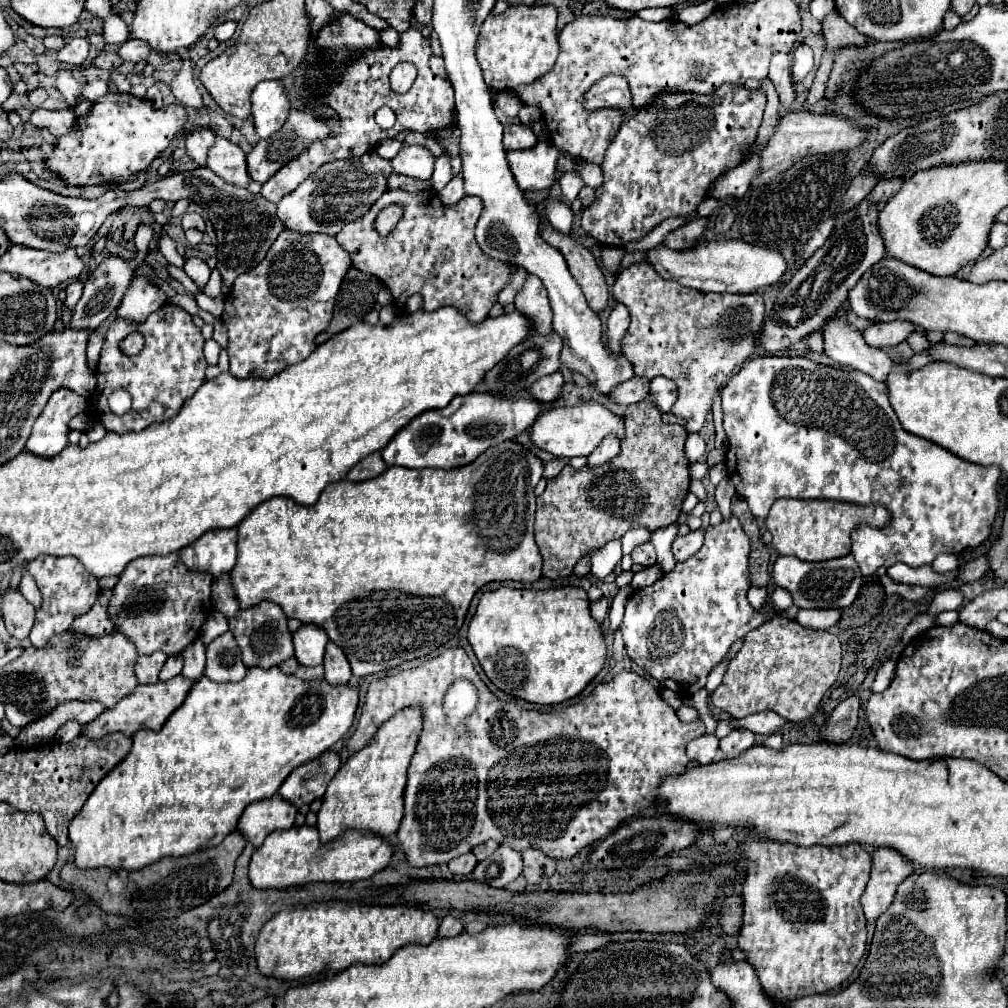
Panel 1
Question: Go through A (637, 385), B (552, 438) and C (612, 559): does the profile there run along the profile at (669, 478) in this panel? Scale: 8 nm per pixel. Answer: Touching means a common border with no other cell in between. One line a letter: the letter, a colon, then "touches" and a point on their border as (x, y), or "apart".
A: touches (641, 400)
B: touches (625, 427)
C: touches (602, 545)

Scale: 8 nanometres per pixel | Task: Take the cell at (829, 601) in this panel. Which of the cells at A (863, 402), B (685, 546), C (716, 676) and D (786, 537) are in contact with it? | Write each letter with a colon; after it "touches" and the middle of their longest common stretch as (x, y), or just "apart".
A: touches (857, 565)
B: apart
C: apart
D: touches (814, 561)

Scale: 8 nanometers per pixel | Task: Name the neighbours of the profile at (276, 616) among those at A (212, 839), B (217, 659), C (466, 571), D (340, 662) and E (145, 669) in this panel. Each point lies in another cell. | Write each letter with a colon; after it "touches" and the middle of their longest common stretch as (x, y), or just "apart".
A: touches (263, 668)
B: touches (238, 648)
C: touches (269, 601)
D: apart
E: apart

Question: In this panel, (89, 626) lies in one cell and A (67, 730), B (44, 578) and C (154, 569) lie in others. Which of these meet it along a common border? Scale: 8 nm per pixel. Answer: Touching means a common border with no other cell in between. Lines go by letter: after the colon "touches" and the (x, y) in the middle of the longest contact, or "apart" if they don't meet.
A: apart
B: touches (85, 612)
C: touches (107, 612)

